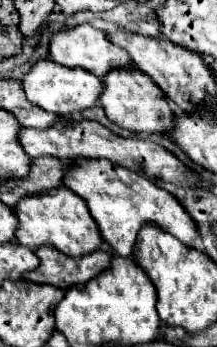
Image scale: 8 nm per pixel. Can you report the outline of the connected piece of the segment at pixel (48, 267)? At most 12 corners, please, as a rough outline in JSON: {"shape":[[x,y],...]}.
{"shape":[[39,247],[39,269],[23,275],[63,291],[79,283],[75,259]]}

